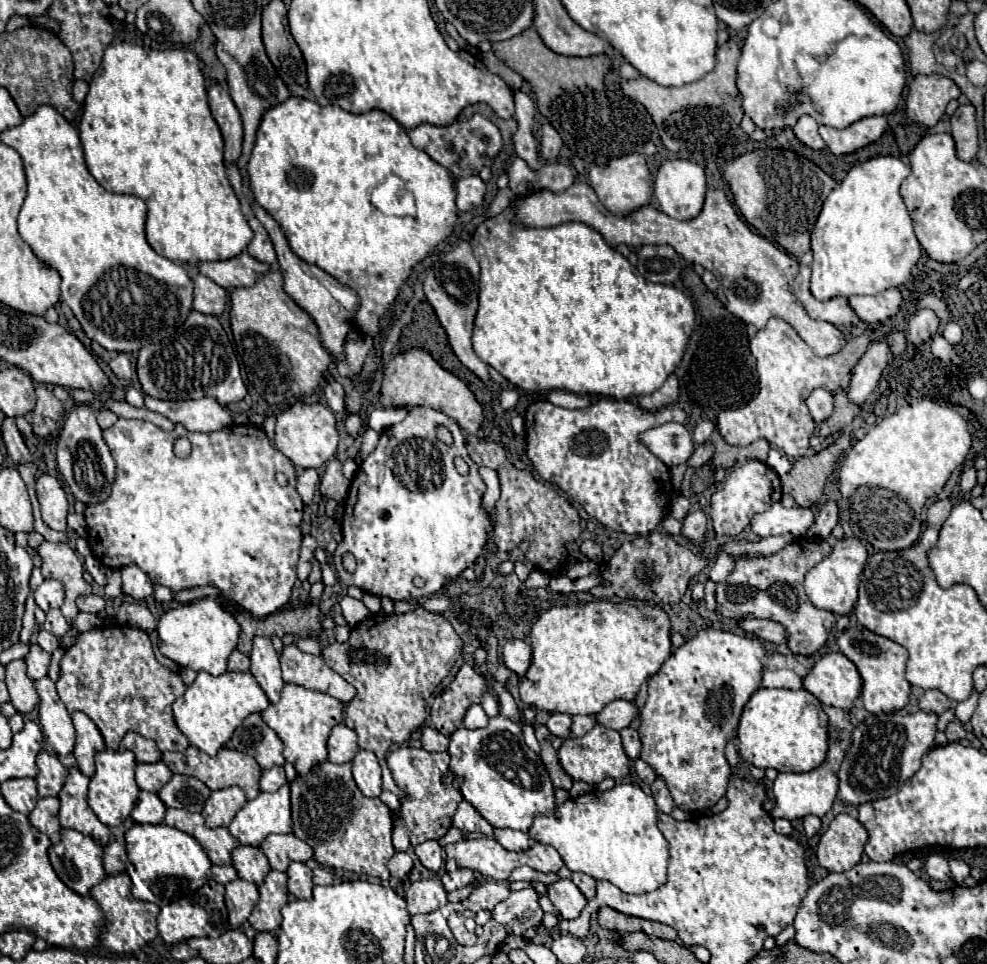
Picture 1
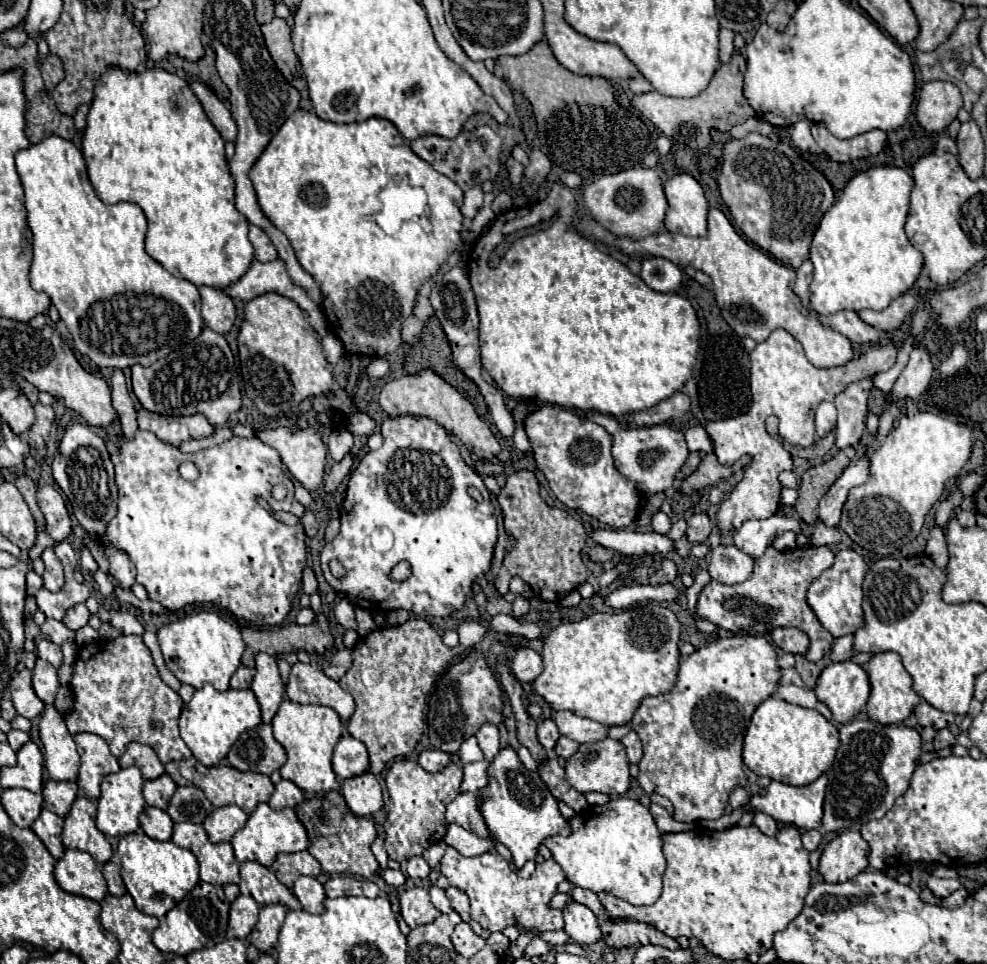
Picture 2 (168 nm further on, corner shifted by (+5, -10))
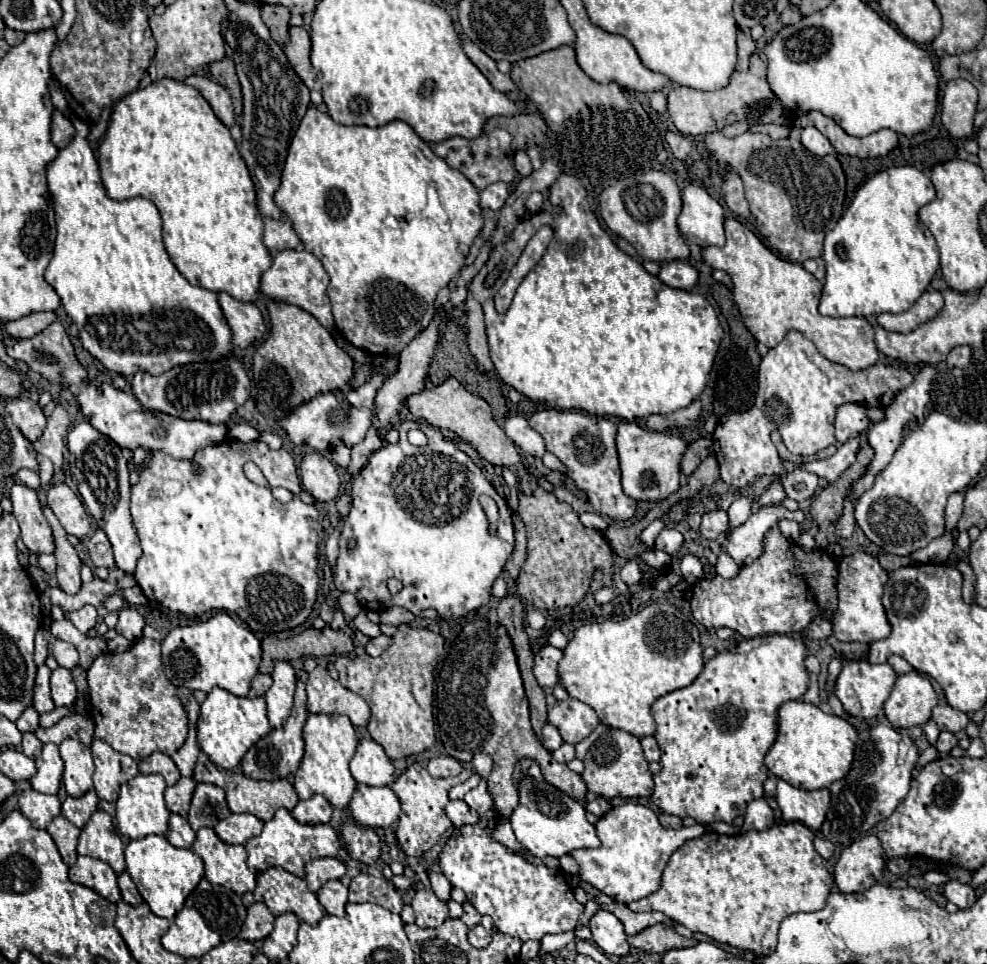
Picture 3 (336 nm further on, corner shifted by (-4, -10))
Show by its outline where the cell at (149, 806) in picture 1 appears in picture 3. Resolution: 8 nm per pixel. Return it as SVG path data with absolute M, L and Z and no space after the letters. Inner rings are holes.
M171 814L165 836L173 846L179 846L179 848L191 848L193 840L195 840L195 832L191 830L189 822L179 814Z

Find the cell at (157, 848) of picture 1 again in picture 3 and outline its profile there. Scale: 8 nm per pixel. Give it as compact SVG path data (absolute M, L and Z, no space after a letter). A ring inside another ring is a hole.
M145 836L131 840L125 848L125 862L127 872L139 888L139 894L149 904L151 912L161 918L175 918L175 914L183 908L185 898L205 876L201 858L189 848L177 848L169 844L165 836Z

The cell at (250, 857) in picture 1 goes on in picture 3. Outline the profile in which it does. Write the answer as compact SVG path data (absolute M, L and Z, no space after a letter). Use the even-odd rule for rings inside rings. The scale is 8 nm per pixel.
M267 868L257 874L255 894L261 896L275 916L293 912L299 920L317 924L325 914L317 896L307 890L307 884L299 876L293 876L281 868Z

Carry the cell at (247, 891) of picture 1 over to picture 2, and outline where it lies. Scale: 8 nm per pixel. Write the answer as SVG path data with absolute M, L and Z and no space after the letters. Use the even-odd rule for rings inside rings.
M238 896L230 906L228 938L244 940L258 922L258 904L252 896Z

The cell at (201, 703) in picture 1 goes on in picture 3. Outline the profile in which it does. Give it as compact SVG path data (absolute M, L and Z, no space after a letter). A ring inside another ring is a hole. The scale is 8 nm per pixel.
M215 686L201 704L201 714L197 720L197 742L213 764L225 770L233 770L241 762L243 754L269 730L271 726L267 720L267 704L263 696L239 698Z

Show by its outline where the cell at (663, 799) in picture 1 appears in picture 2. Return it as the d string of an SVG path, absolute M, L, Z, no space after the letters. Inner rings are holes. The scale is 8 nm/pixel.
M652 804L650 806L650 812L652 812L652 816L654 816L654 820L656 820L656 824L658 824L658 830L660 832L686 832L686 830L690 830L692 826L690 824L682 824L682 822L678 822L678 820L674 820L662 806L658 806L658 804Z

